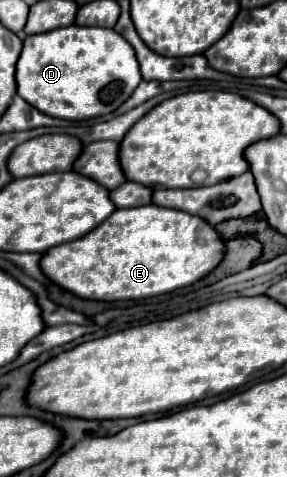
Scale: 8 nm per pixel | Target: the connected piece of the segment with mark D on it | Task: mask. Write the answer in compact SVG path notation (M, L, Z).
M72 24L44 34L26 36L16 66L16 82L18 96L22 96L28 104L36 106L36 110L64 120L88 120L110 114L120 104L124 104L142 82L142 74L132 46L128 46L128 42L120 38L120 34L116 34L112 28L84 28Z

